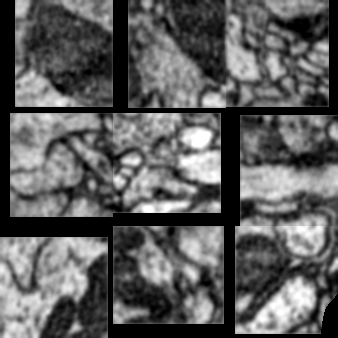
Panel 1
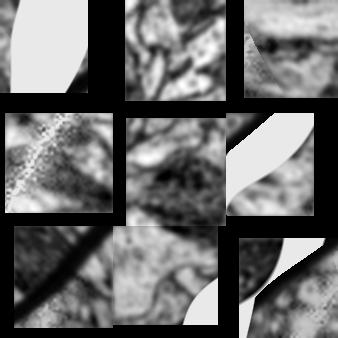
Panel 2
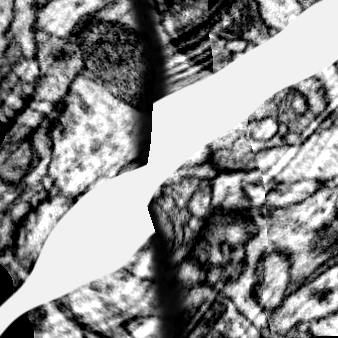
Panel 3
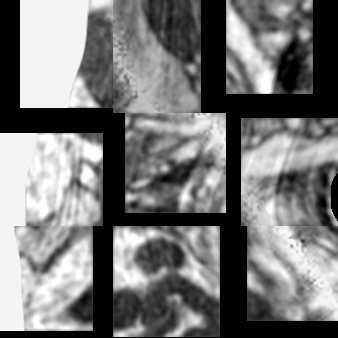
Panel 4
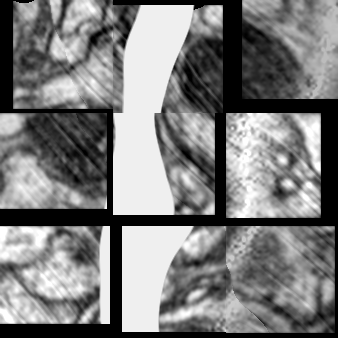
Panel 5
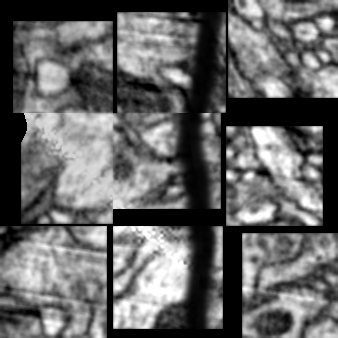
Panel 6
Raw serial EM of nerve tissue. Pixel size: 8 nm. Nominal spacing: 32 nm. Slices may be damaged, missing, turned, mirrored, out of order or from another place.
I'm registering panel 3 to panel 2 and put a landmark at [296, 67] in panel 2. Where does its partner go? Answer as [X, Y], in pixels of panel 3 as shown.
[298, 208]

